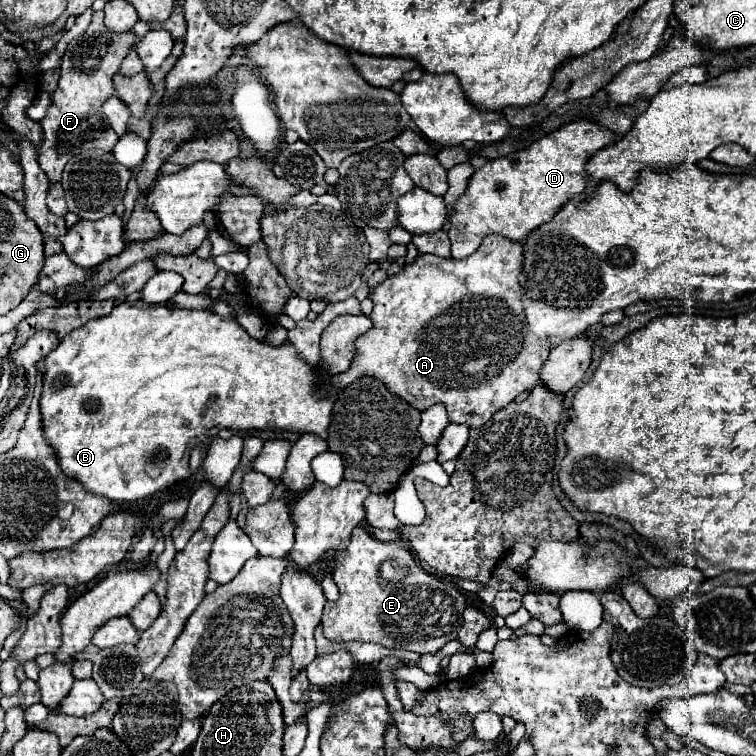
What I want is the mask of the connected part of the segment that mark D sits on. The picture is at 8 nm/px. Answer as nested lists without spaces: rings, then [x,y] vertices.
[[[574,120],[564,124],[556,132],[542,136],[540,140],[536,140],[532,146],[524,150],[512,152],[506,158],[486,162],[480,170],[472,174],[466,192],[456,202],[456,212],[452,214],[452,220],[450,220],[452,228],[448,232],[452,242],[452,258],[456,260],[468,258],[472,252],[478,250],[478,246],[488,234],[496,232],[510,240],[524,240],[534,228],[550,222],[566,202],[578,198],[584,192],[584,186],[588,184],[586,182],[588,176],[584,172],[586,162],[612,142],[616,142],[614,136],[610,136],[610,132],[602,132],[598,124],[590,124],[588,120]]]

